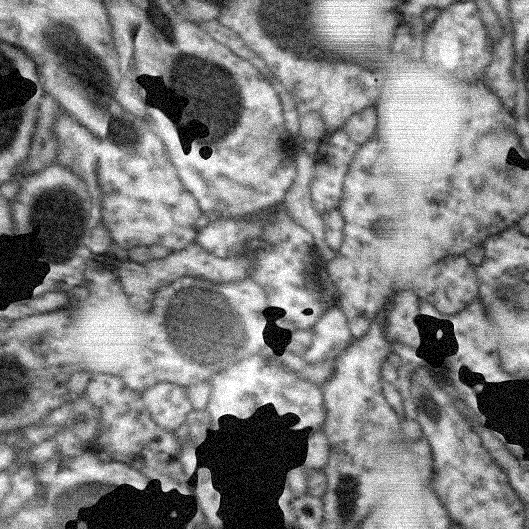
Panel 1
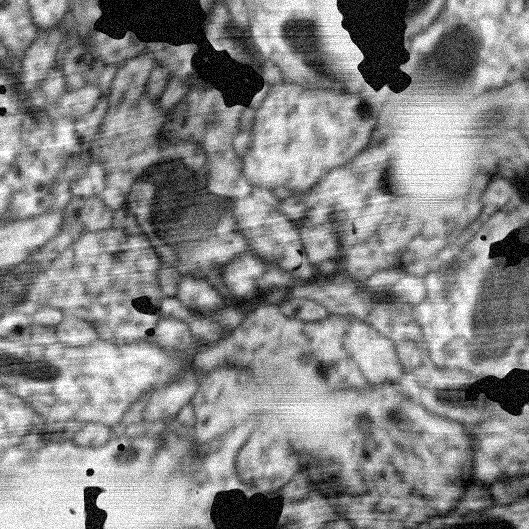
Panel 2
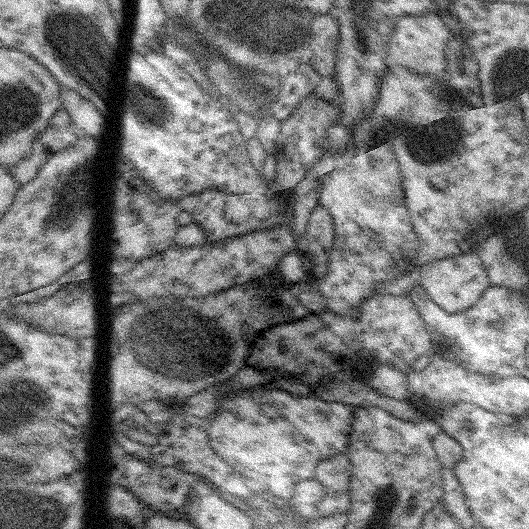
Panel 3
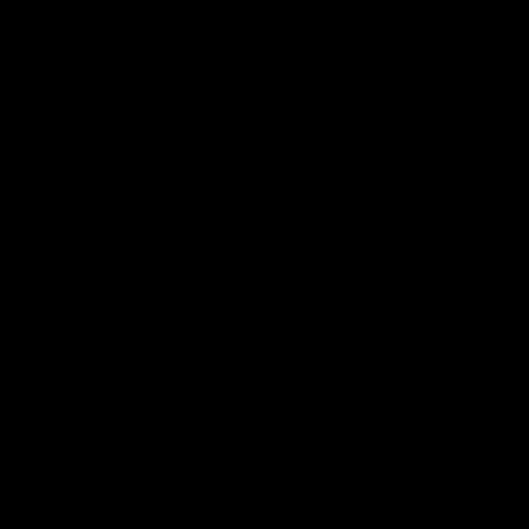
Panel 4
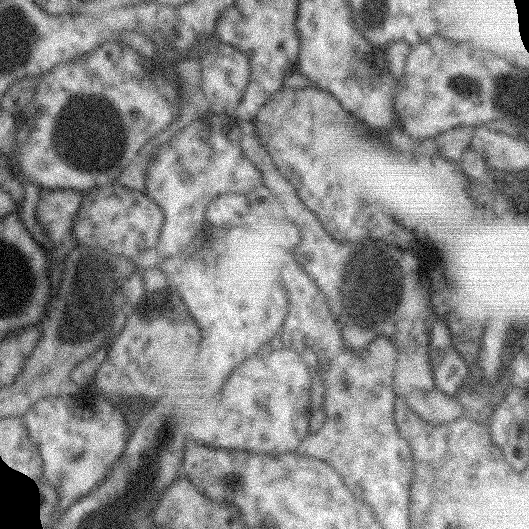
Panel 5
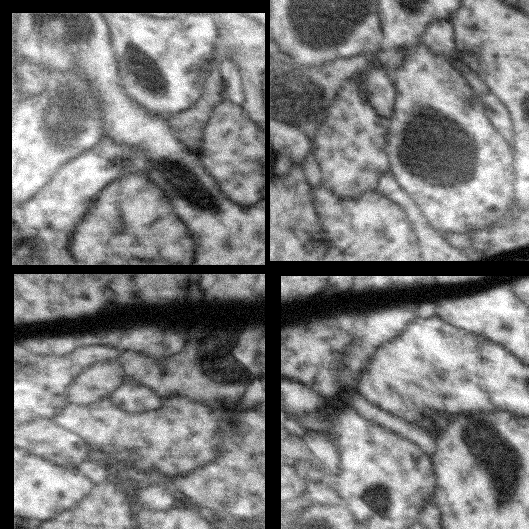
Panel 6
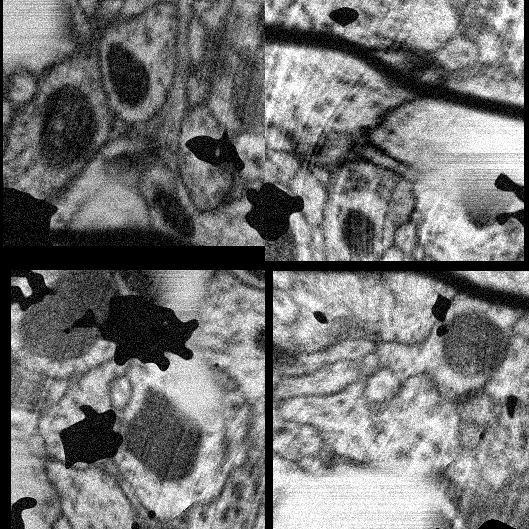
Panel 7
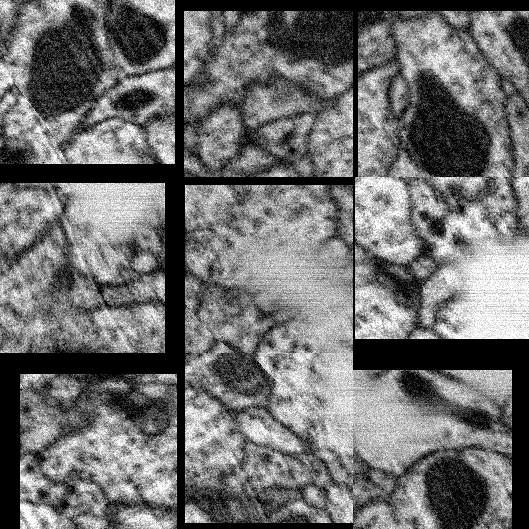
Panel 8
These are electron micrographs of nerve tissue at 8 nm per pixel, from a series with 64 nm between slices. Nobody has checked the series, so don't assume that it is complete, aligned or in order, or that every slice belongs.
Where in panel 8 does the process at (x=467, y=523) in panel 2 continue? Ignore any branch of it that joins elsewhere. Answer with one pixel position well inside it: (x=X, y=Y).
(x=527, y=37)

